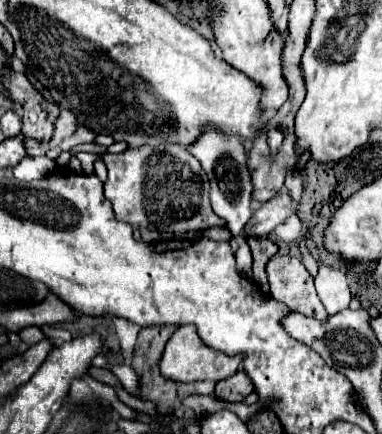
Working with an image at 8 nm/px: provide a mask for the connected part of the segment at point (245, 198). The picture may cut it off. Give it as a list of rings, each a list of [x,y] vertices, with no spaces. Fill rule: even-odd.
[[[205,128],[205,132],[201,132],[201,136],[197,136],[197,140],[191,144],[189,152],[197,156],[205,174],[209,176],[209,186],[211,186],[209,200],[211,200],[213,212],[227,222],[227,228],[239,240],[243,236],[245,224],[253,216],[253,210],[251,210],[253,182],[247,168],[245,142],[237,140],[237,136],[221,136],[221,132],[213,132],[213,128]]]

